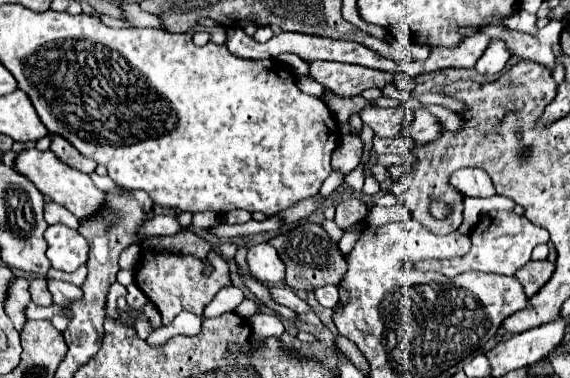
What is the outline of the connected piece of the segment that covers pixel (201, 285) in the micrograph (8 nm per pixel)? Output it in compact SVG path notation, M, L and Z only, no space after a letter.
M144 252L140 258L140 266L136 270L136 284L146 292L150 302L158 308L162 314L162 324L168 326L182 310L202 314L204 306L218 294L222 286L230 286L228 278L228 264L226 260L210 252L206 258L212 264L212 272L206 274L206 264L204 260L198 260L194 256L182 256L182 254L170 254L170 252Z

